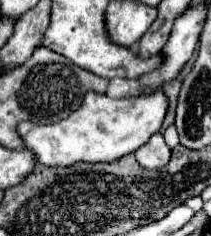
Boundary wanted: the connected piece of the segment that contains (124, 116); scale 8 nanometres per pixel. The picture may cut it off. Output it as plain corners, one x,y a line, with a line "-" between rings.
88,92
82,106
68,118
46,126
22,122
18,124
18,134
22,136
22,146
34,154
36,164
62,168
76,162
110,162
132,154
146,144
146,140
160,130
166,110
168,98
164,92
152,92
146,96
140,94
132,98
108,98
106,94

